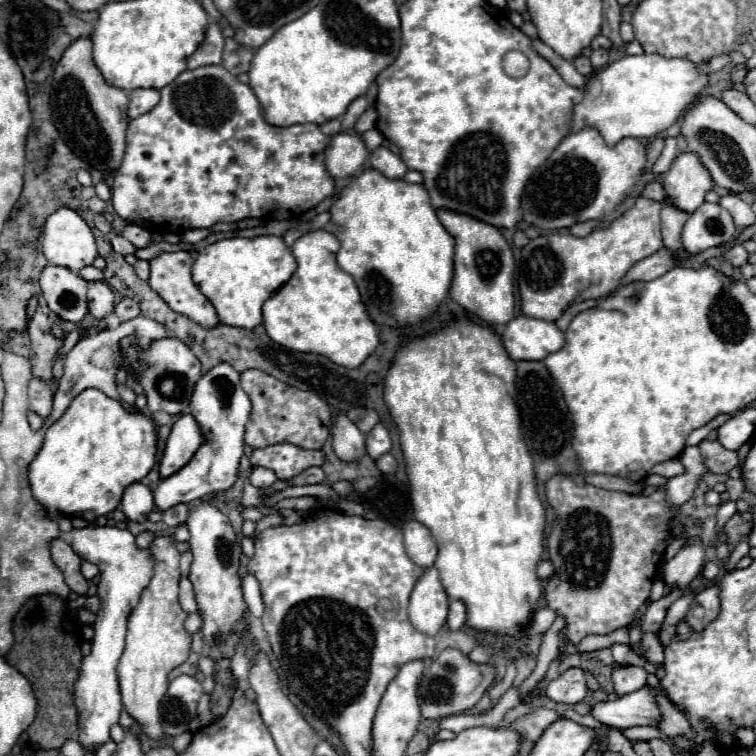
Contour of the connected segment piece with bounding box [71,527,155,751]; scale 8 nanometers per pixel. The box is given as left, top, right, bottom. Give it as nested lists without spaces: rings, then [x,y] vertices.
[[[83,527],[73,529],[73,549],[75,553],[95,563],[101,569],[101,579],[97,583],[97,597],[101,599],[101,609],[93,623],[95,637],[93,649],[87,657],[83,657],[81,673],[75,683],[75,707],[79,713],[79,743],[87,749],[97,749],[103,743],[111,741],[111,727],[119,721],[121,693],[117,681],[117,663],[125,649],[125,633],[127,633],[127,617],[137,607],[141,591],[149,585],[153,577],[153,557],[149,549],[141,549],[135,543],[135,537],[127,529],[117,527]]]

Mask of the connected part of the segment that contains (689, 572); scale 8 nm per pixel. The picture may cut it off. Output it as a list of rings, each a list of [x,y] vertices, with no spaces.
[[[689,539],[689,543],[685,543],[677,551],[677,555],[665,563],[663,581],[669,587],[689,585],[691,579],[701,573],[703,557],[705,557],[705,547],[703,547],[701,539]]]

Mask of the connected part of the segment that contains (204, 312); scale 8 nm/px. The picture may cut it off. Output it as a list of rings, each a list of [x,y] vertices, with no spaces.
[[[187,251],[163,253],[163,255],[159,255],[159,257],[155,257],[151,261],[149,285],[175,313],[181,313],[181,315],[189,317],[191,321],[195,321],[201,327],[207,327],[207,329],[217,327],[219,325],[219,317],[217,317],[213,305],[209,303],[209,299],[193,283],[193,279],[191,279],[191,265],[193,265],[193,259],[191,259],[191,255]]]

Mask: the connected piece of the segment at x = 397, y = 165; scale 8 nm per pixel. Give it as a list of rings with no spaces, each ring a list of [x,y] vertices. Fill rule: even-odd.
[[[377,147],[371,155],[369,155],[369,165],[373,169],[377,169],[379,173],[383,173],[389,179],[403,179],[403,175],[407,173],[405,163],[399,159],[399,155],[393,155],[389,149],[385,147]]]

